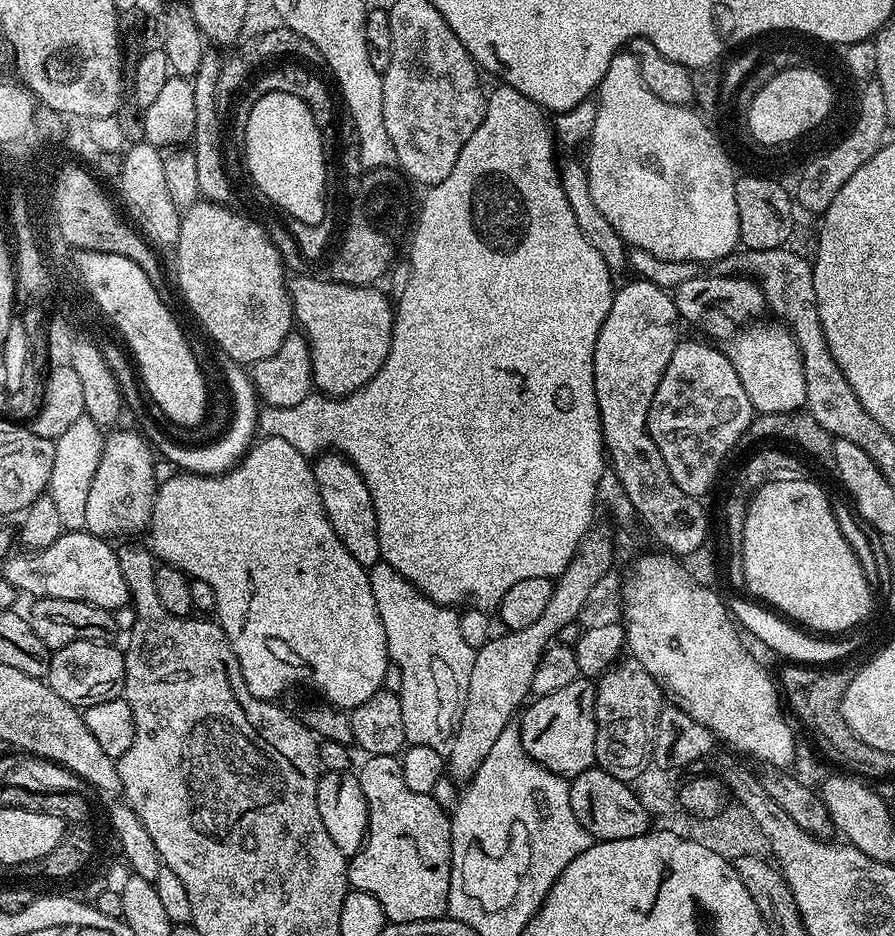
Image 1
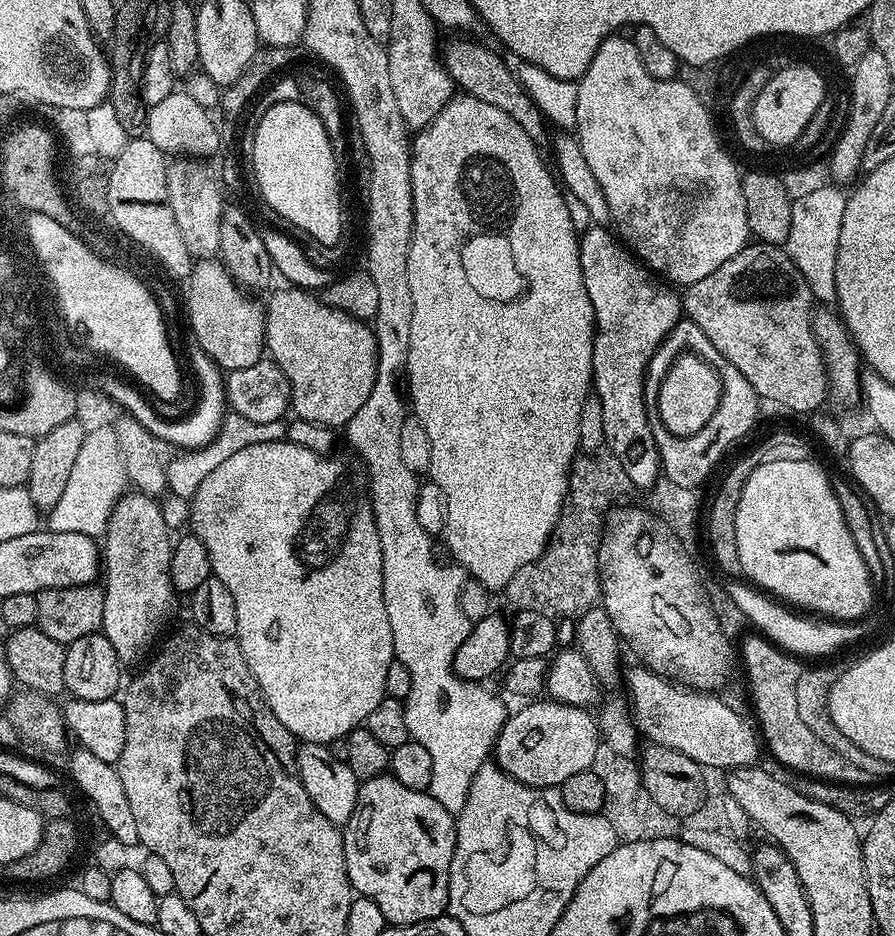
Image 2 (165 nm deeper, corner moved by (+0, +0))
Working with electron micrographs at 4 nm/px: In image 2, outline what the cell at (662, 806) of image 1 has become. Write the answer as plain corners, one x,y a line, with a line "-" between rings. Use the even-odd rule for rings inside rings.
601,746
598,754
594,754
590,770
598,778
598,782
602,782
602,815
610,822
610,826
614,826
617,841
629,844
639,840
662,840
671,837
677,831
678,824
674,817
662,810
662,806
658,806
658,802
654,802
650,794
646,794
635,759
619,756
614,750

